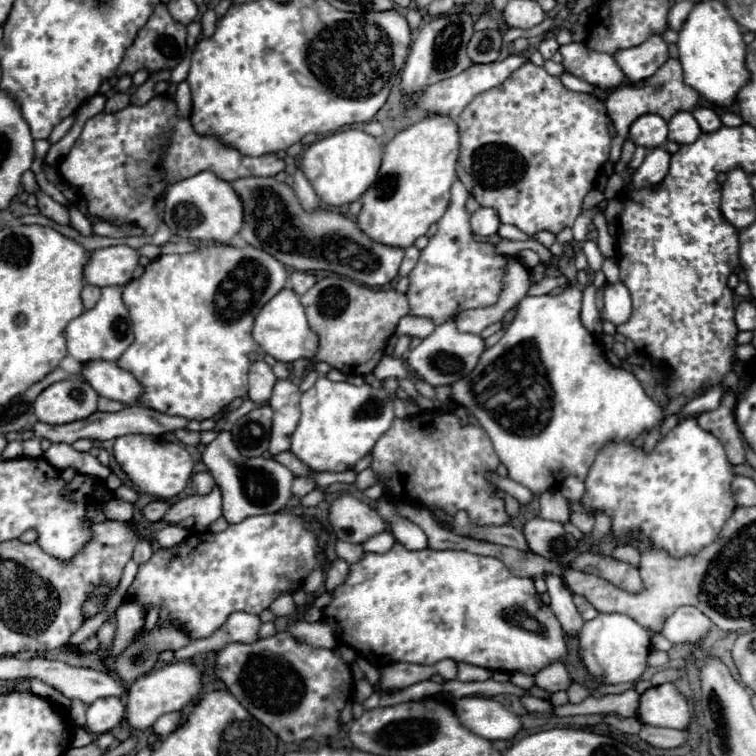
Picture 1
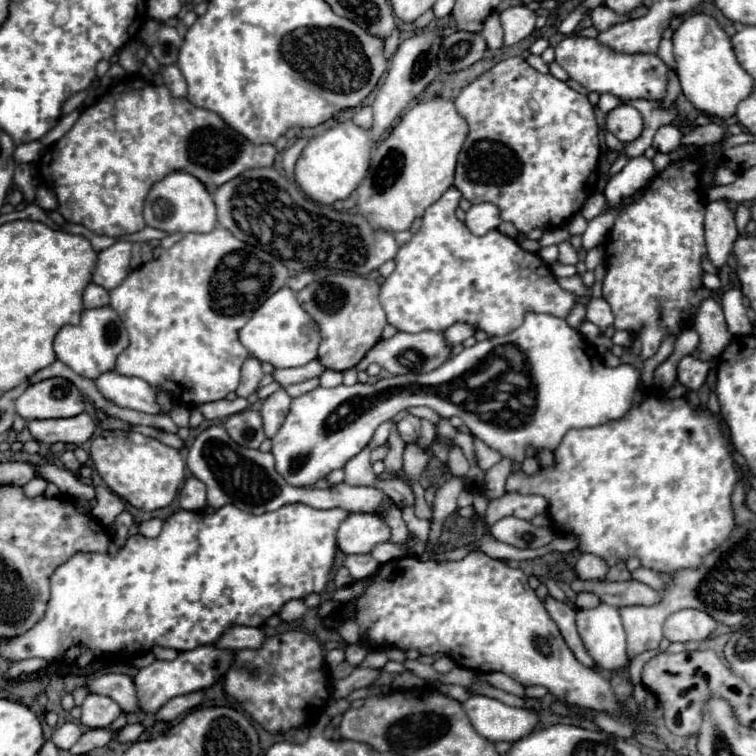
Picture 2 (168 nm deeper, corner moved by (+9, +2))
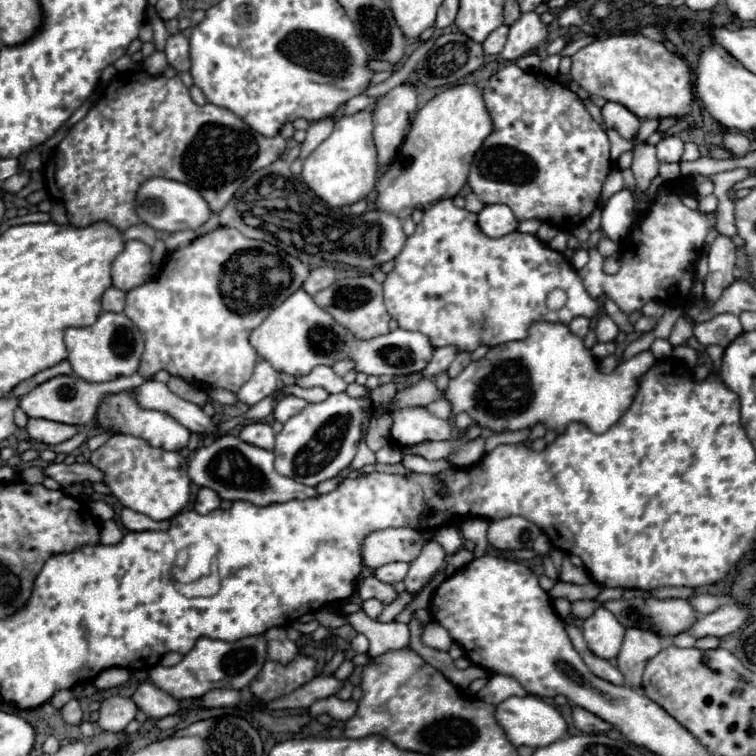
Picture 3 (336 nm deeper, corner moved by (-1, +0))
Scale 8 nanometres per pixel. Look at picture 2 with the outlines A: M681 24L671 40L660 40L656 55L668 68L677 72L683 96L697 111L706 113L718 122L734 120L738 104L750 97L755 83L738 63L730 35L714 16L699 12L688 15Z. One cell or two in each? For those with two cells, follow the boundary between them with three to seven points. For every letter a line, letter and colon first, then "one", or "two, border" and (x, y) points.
A: two, border (671, 39), (673, 44), (672, 53), (675, 58), (677, 71)

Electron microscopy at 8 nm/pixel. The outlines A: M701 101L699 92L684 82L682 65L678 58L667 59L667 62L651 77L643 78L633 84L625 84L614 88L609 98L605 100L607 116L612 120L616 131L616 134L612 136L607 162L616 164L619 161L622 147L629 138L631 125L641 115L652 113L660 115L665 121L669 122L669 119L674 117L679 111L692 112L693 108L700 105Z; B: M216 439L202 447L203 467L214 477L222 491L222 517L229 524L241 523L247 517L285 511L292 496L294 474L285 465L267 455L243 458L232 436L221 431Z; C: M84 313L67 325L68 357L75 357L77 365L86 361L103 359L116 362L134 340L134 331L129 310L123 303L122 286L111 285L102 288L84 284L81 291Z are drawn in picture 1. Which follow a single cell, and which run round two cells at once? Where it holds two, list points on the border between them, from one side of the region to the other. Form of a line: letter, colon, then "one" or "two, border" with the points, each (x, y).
A: one
B: one
C: two, border (101, 288), (95, 304), (84, 310)

